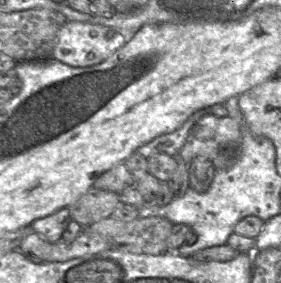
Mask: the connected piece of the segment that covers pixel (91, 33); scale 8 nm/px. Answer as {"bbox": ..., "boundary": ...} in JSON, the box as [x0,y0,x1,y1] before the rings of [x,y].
{"bbox":[52,21,126,67],"boundary":[[[67,21],[59,30],[52,59],[72,67],[102,63],[124,46],[126,39],[111,27]]]}

